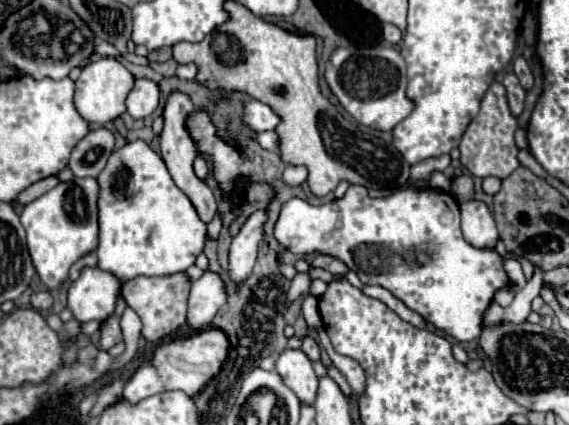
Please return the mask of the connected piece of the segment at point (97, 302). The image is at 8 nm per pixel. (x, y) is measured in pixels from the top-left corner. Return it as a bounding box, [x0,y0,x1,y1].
[67,268,121,324]

